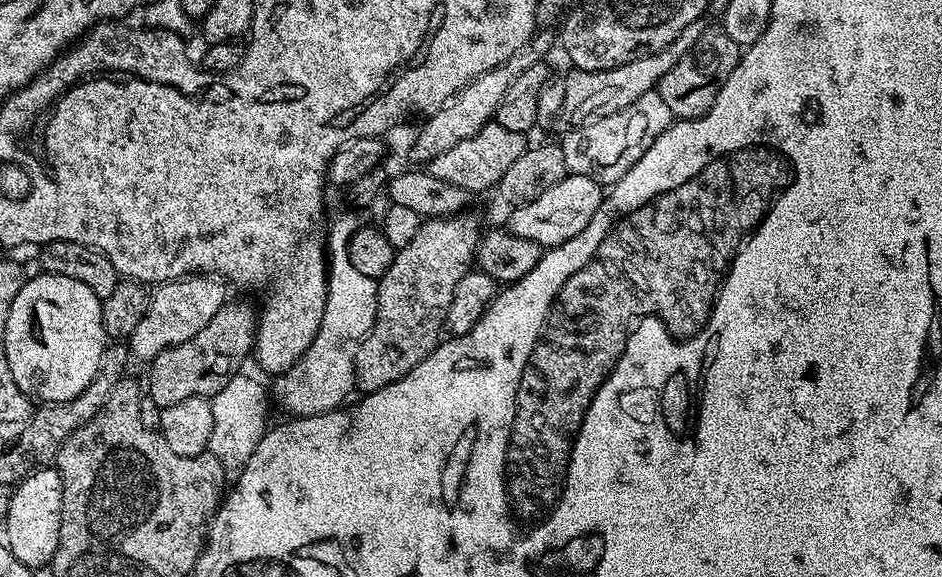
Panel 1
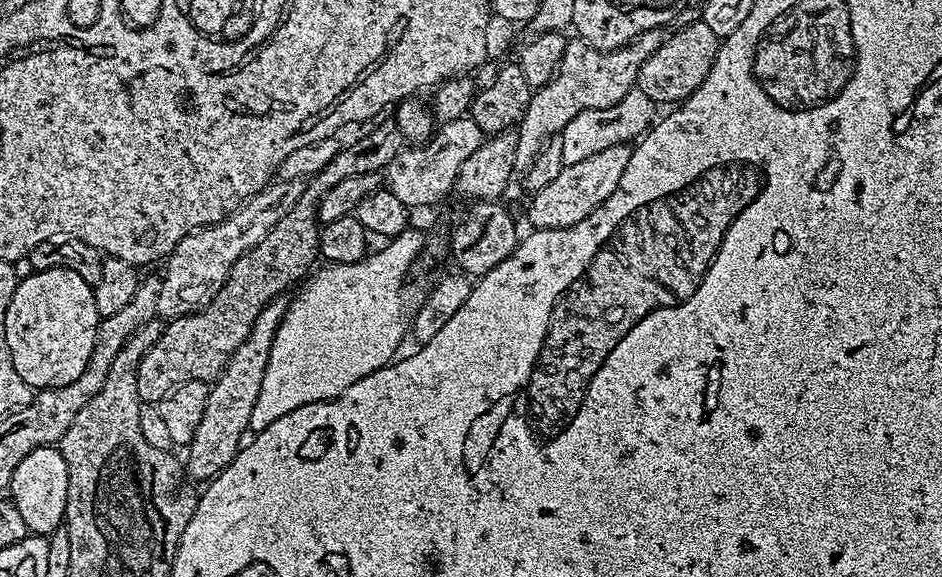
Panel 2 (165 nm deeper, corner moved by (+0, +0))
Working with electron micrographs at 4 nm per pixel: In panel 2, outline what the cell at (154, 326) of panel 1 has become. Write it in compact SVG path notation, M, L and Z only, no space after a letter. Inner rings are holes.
M273 179L258 194L244 201L224 220L216 224L207 224L205 228L196 228L186 238L182 238L174 246L174 250L166 257L164 272L160 276L162 290L158 293L158 313L165 321L177 320L180 316L189 316L200 312L222 290L234 262L242 258L302 198L304 180Z

